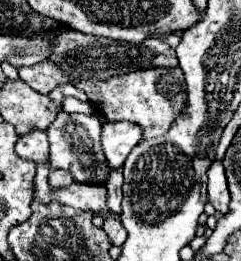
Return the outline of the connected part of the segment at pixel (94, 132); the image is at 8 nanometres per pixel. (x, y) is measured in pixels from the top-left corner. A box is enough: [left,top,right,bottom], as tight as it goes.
[47,110,111,182]

